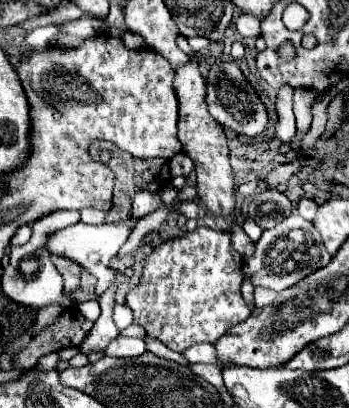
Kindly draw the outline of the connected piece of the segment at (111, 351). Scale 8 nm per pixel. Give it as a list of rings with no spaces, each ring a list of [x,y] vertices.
[[[116,337],[108,349],[106,355],[108,357],[138,357],[146,351],[146,343],[144,339],[132,339],[132,337]]]

